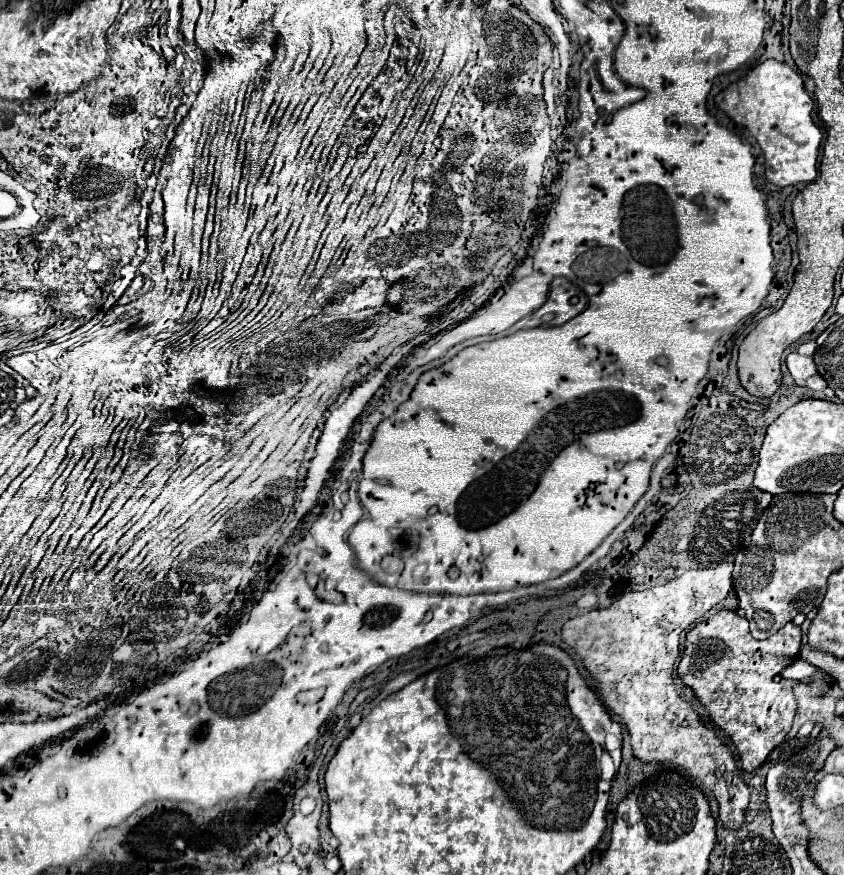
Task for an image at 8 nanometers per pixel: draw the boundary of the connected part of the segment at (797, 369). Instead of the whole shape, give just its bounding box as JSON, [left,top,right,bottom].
[786,352,816,386]

